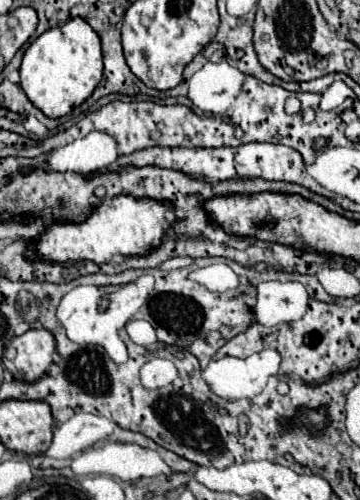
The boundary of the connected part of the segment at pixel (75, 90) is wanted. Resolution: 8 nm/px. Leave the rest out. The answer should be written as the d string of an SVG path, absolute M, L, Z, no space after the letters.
M81 17L71 19L61 27L53 27L27 47L19 75L19 85L25 91L27 99L47 117L59 119L73 107L79 107L101 81L103 61L99 35Z

